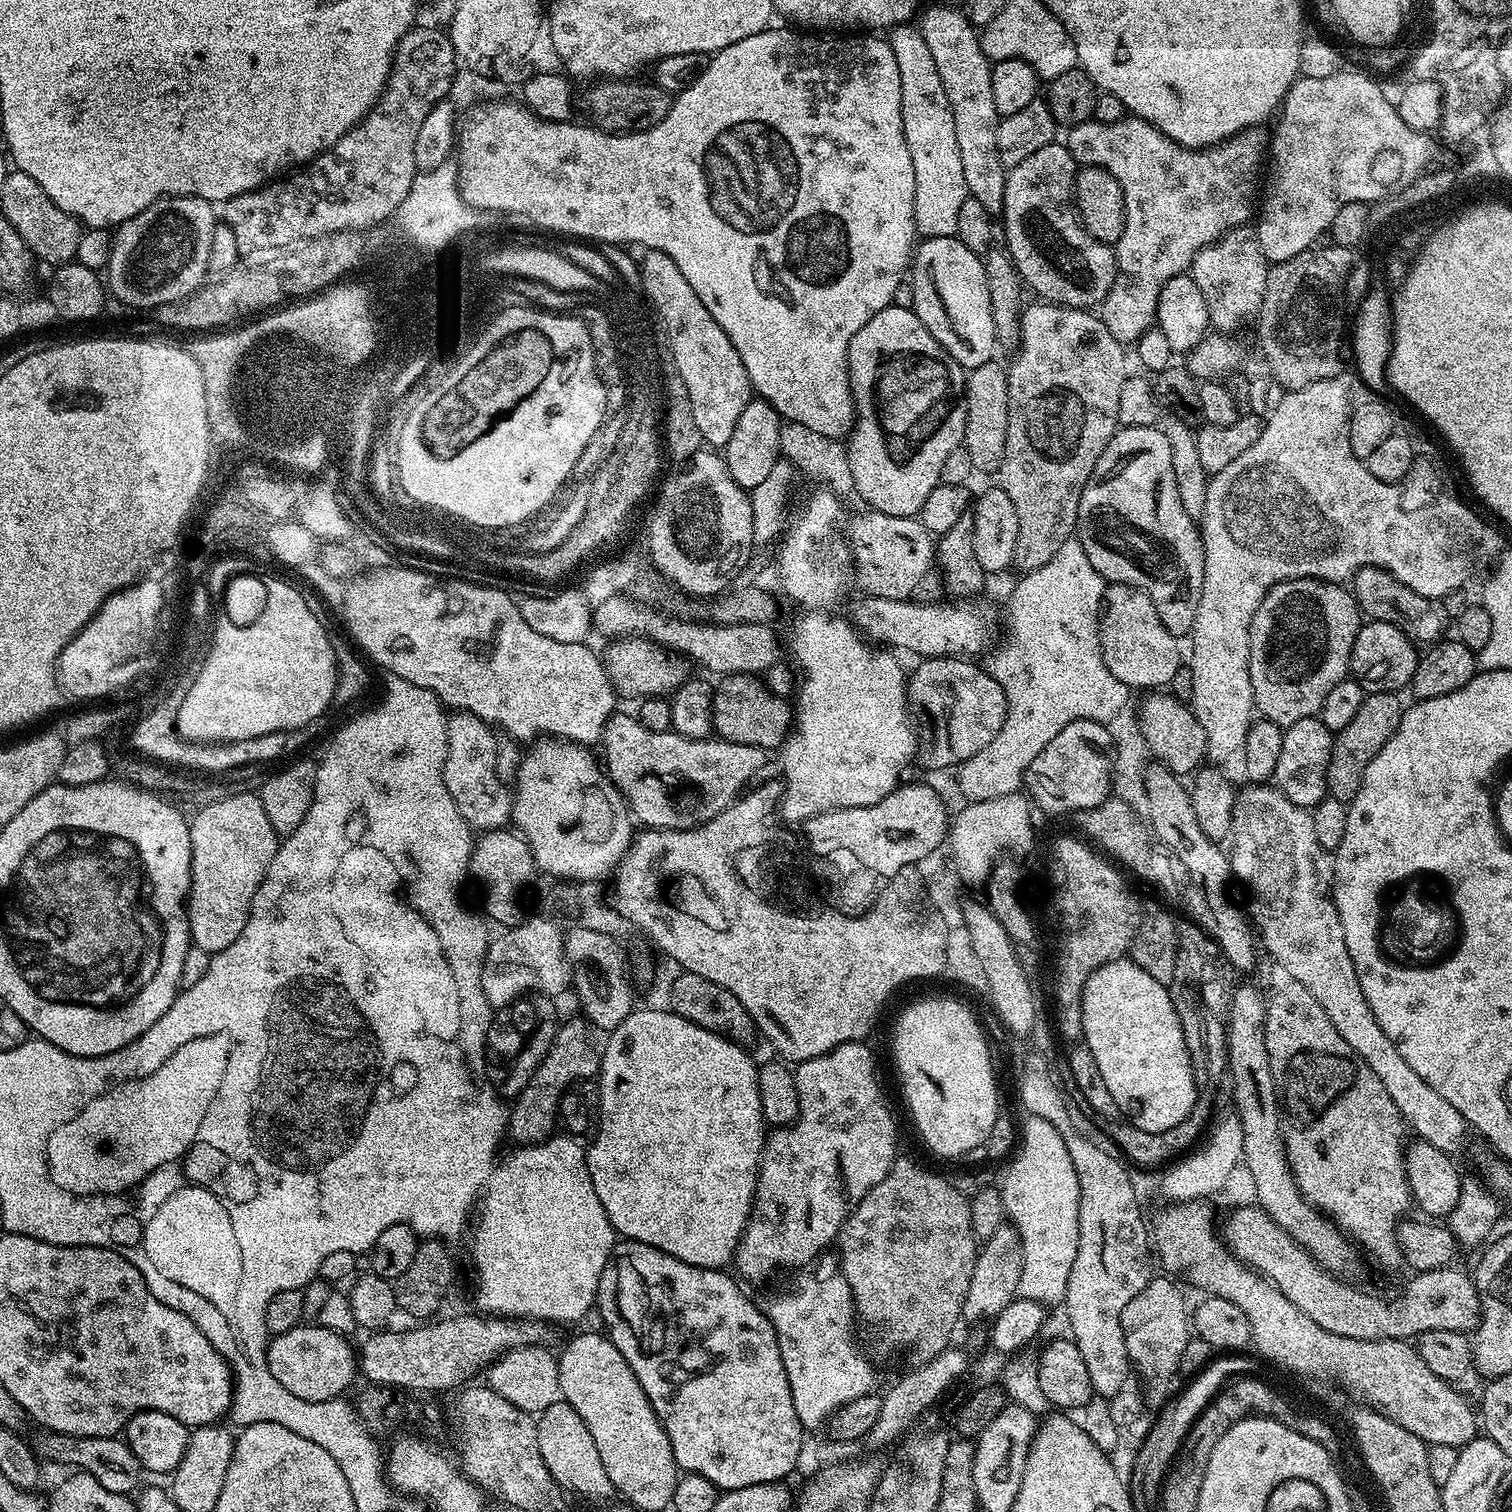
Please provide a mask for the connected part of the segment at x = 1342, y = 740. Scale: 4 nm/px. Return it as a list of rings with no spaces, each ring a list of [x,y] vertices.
[[[1395,692],[1367,693],[1358,714],[1354,714],[1352,721],[1342,731],[1335,733],[1330,754],[1330,766],[1328,767],[1328,795],[1338,798],[1343,804],[1351,804],[1364,781],[1366,766],[1370,766],[1374,754],[1378,754],[1378,750],[1382,750],[1382,746],[1386,746],[1386,742],[1392,737],[1394,730],[1398,730],[1398,722],[1405,709],[1405,705],[1400,704],[1400,698]]]

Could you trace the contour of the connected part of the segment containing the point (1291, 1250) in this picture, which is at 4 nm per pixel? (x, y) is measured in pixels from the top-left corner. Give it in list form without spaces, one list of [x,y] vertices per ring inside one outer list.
[[[1251,1206],[1252,1208],[1236,1208],[1228,1217],[1225,1218],[1224,1224],[1222,1220],[1222,1239],[1225,1248],[1240,1261],[1241,1264],[1247,1264],[1253,1272],[1260,1273],[1269,1284],[1273,1284],[1276,1289],[1286,1298],[1290,1298],[1290,1302],[1294,1306],[1298,1306],[1298,1310],[1302,1310],[1302,1314],[1306,1314],[1310,1318],[1314,1318],[1314,1322],[1318,1322],[1318,1326],[1322,1326],[1322,1330],[1330,1330],[1330,1334],[1338,1334],[1342,1338],[1354,1338],[1355,1340],[1403,1340],[1405,1342],[1411,1341],[1413,1338],[1418,1338],[1424,1332],[1430,1330],[1447,1330],[1453,1331],[1454,1333],[1473,1333],[1478,1326],[1480,1321],[1480,1293],[1476,1287],[1473,1277],[1460,1270],[1456,1270],[1454,1266],[1446,1268],[1435,1268],[1434,1270],[1426,1270],[1425,1272],[1415,1273],[1411,1278],[1412,1281],[1404,1288],[1404,1293],[1401,1294],[1397,1300],[1383,1300],[1380,1296],[1371,1296],[1368,1292],[1363,1292],[1360,1288],[1355,1288],[1355,1283],[1347,1280],[1342,1280],[1338,1276],[1332,1276],[1326,1271],[1323,1266],[1319,1264],[1304,1248],[1298,1246],[1298,1242],[1294,1242],[1294,1238],[1290,1238],[1290,1234],[1286,1234],[1286,1230],[1282,1230],[1282,1226],[1275,1224],[1273,1220],[1268,1217],[1259,1206]]]

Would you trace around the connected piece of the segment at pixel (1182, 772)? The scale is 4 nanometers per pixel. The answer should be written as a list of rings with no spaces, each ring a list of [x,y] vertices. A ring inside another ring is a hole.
[[[1156,690],[1145,696],[1148,697],[1145,698],[1144,705],[1139,705],[1138,713],[1141,732],[1145,736],[1149,753],[1177,776],[1191,777],[1205,763],[1208,751],[1206,734],[1198,718],[1185,701],[1174,698],[1167,691]]]

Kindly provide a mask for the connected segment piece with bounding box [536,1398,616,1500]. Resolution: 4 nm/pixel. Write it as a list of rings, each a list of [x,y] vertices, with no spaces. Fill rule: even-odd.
[[[563,1398],[555,1400],[553,1404],[546,1406],[544,1412],[539,1413],[536,1429],[542,1462],[546,1462],[546,1470],[550,1470],[554,1482],[565,1493],[573,1497],[585,1496],[588,1500],[608,1500],[616,1496],[616,1487],[602,1467],[602,1458],[598,1454],[594,1437],[590,1435],[586,1422],[582,1422],[582,1417],[578,1410],[574,1410],[574,1406],[570,1406]]]

